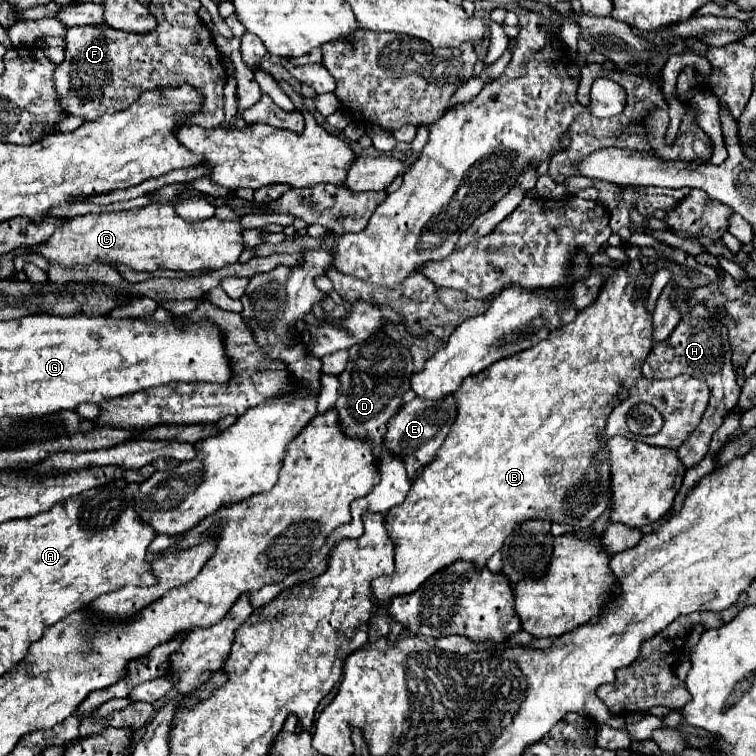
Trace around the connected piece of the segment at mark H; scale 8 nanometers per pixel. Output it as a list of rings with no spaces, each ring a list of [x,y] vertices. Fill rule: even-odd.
[[[697,303],[697,305],[689,307],[687,315],[683,315],[683,319],[675,327],[675,331],[665,341],[657,343],[643,363],[643,375],[647,379],[673,379],[683,373],[703,379],[711,389],[709,405],[701,417],[697,429],[693,433],[689,433],[689,437],[685,439],[685,445],[681,445],[681,449],[677,449],[677,455],[685,463],[685,467],[693,467],[707,455],[713,433],[721,427],[723,417],[733,409],[733,405],[737,405],[739,395],[741,395],[741,387],[737,385],[735,367],[731,361],[731,345],[729,345],[727,329],[717,317],[709,315],[709,307],[705,303]]]

